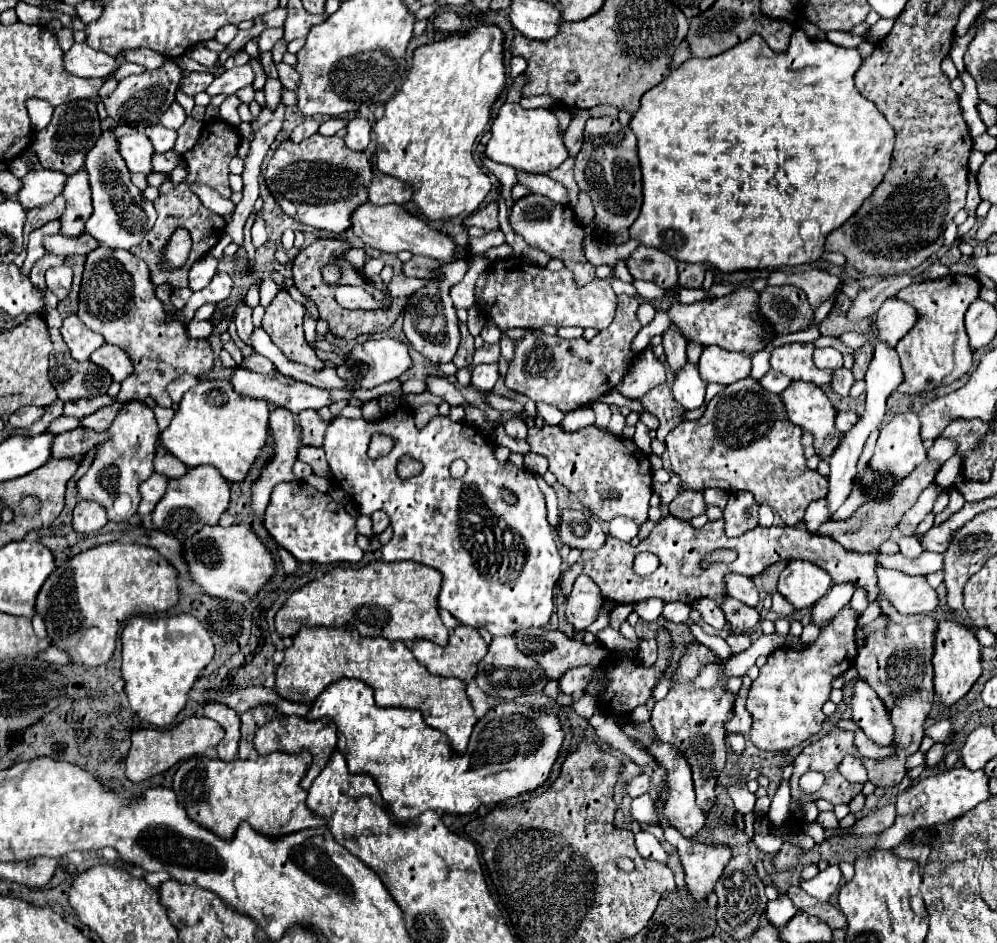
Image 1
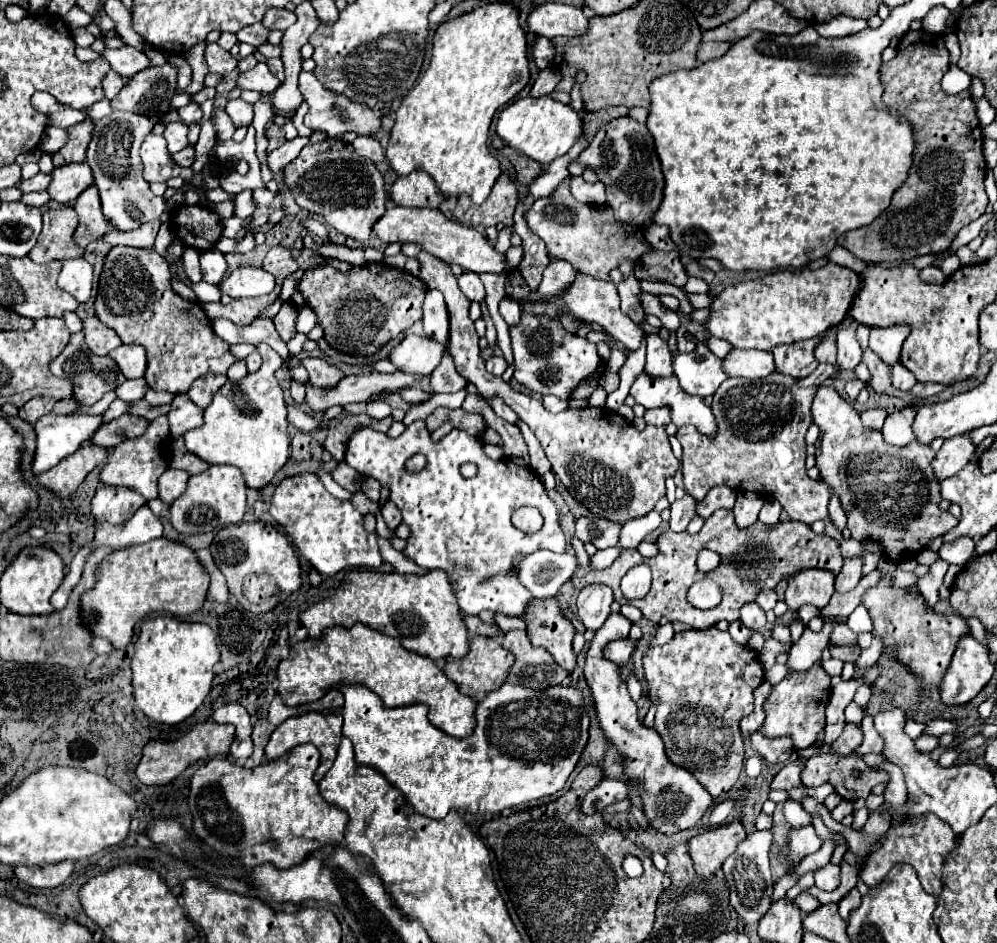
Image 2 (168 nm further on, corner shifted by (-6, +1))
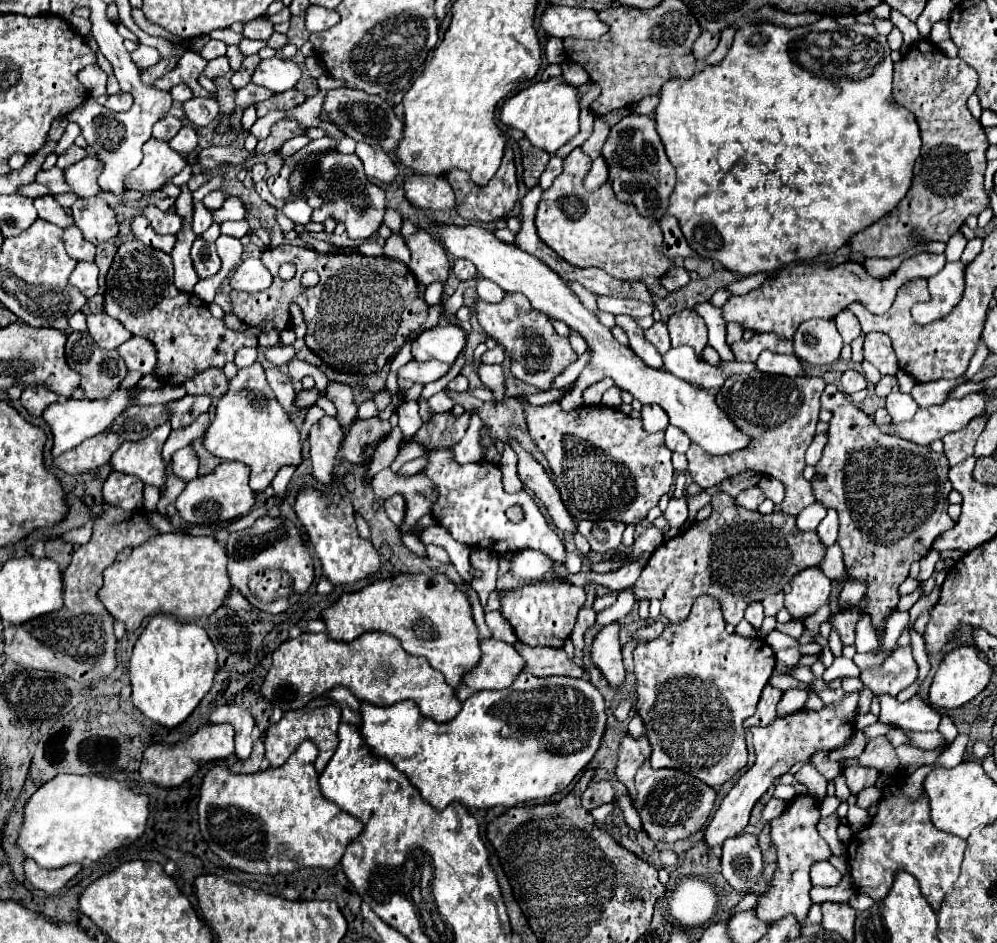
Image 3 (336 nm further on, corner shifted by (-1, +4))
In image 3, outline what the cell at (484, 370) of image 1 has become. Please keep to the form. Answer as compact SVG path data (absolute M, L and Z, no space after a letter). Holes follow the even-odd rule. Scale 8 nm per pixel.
M496 346L494 350L486 350L482 354L482 364L502 364L504 360L504 350L500 346Z

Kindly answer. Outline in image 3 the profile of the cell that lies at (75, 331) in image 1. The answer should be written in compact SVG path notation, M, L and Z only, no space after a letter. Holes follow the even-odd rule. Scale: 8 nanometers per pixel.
M90 314L86 318L86 322L88 322L88 334L104 350L114 350L122 342L126 342L128 338L132 338L132 334L118 320L110 318L106 314Z

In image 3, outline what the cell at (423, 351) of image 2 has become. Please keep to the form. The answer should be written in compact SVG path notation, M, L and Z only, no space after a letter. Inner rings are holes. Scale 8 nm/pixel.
M434 326L430 330L422 330L412 342L412 360L428 362L440 360L452 364L456 356L466 346L466 332L458 326Z

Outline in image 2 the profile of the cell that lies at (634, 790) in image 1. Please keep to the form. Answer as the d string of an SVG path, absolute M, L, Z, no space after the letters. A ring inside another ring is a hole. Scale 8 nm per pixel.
M607 777L585 795L581 809L583 809L583 813L593 815L595 811L601 811L603 807L607 807L611 803L625 799L629 793L631 793L631 789L629 789L629 785L625 781Z

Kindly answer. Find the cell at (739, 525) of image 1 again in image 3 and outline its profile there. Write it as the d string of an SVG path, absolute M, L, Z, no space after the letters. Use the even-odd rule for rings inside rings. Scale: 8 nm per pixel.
M750 486L746 490L742 490L738 496L736 496L736 504L746 508L746 510L758 510L758 506L764 502L764 494L756 488L756 486Z

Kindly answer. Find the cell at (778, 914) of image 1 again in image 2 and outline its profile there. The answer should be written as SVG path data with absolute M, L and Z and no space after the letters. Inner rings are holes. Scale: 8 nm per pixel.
M801 893L801 895L795 899L795 905L801 909L803 915L807 915L807 913L815 911L821 903L819 903L819 899L815 899L813 895L809 895L809 893Z

